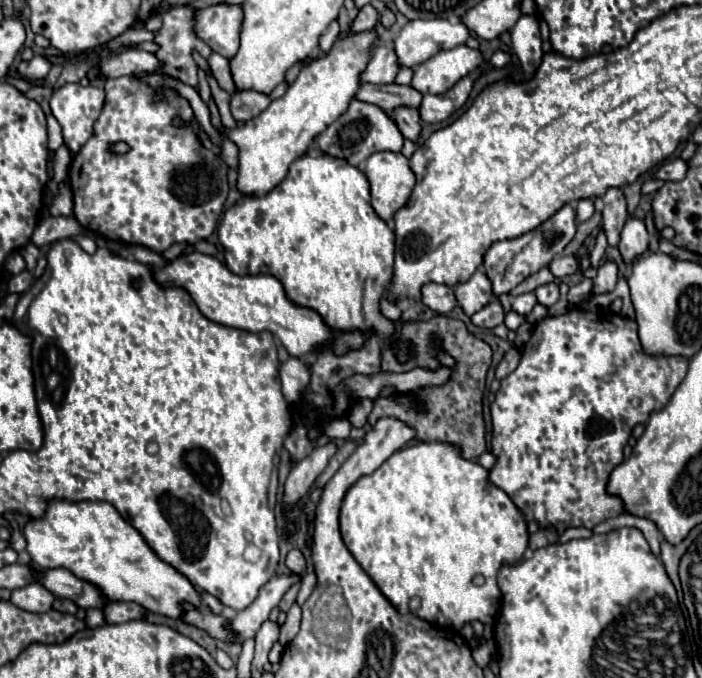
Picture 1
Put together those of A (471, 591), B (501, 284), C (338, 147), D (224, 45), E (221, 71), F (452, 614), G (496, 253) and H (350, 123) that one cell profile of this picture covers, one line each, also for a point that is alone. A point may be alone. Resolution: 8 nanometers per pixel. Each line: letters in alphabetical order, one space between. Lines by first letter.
A F
B G
C H
D
E

